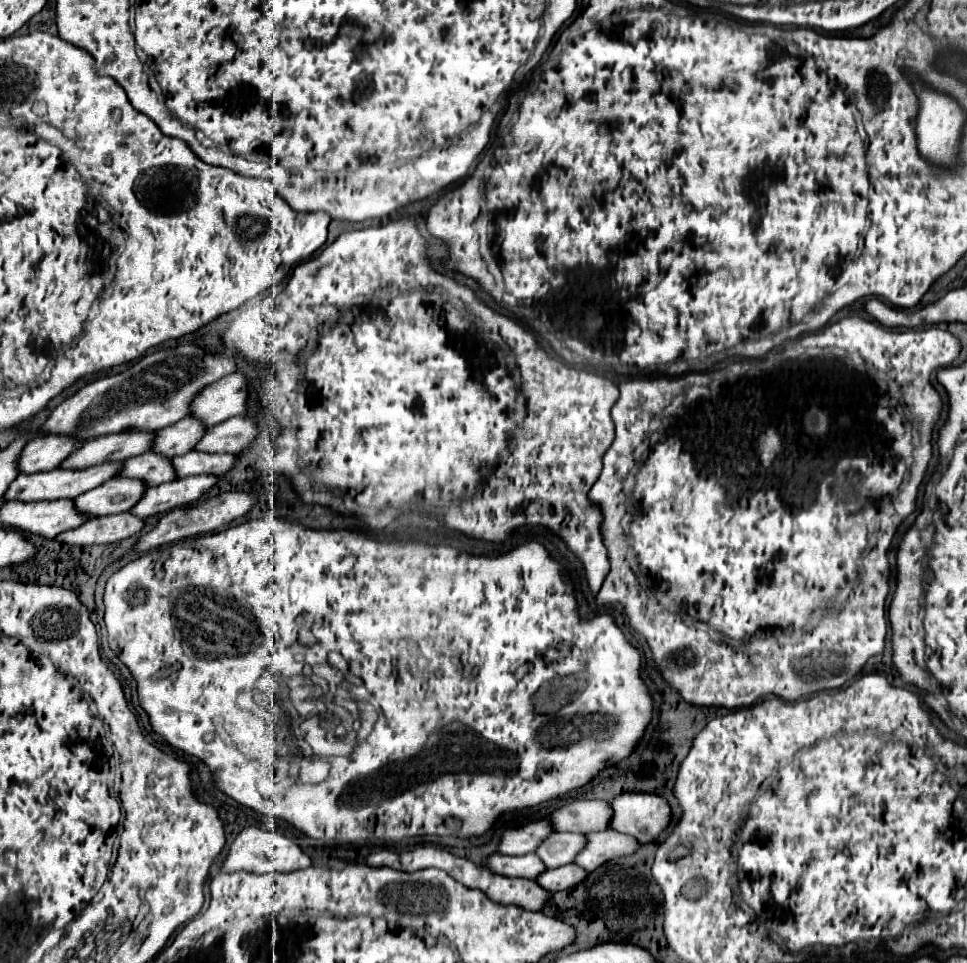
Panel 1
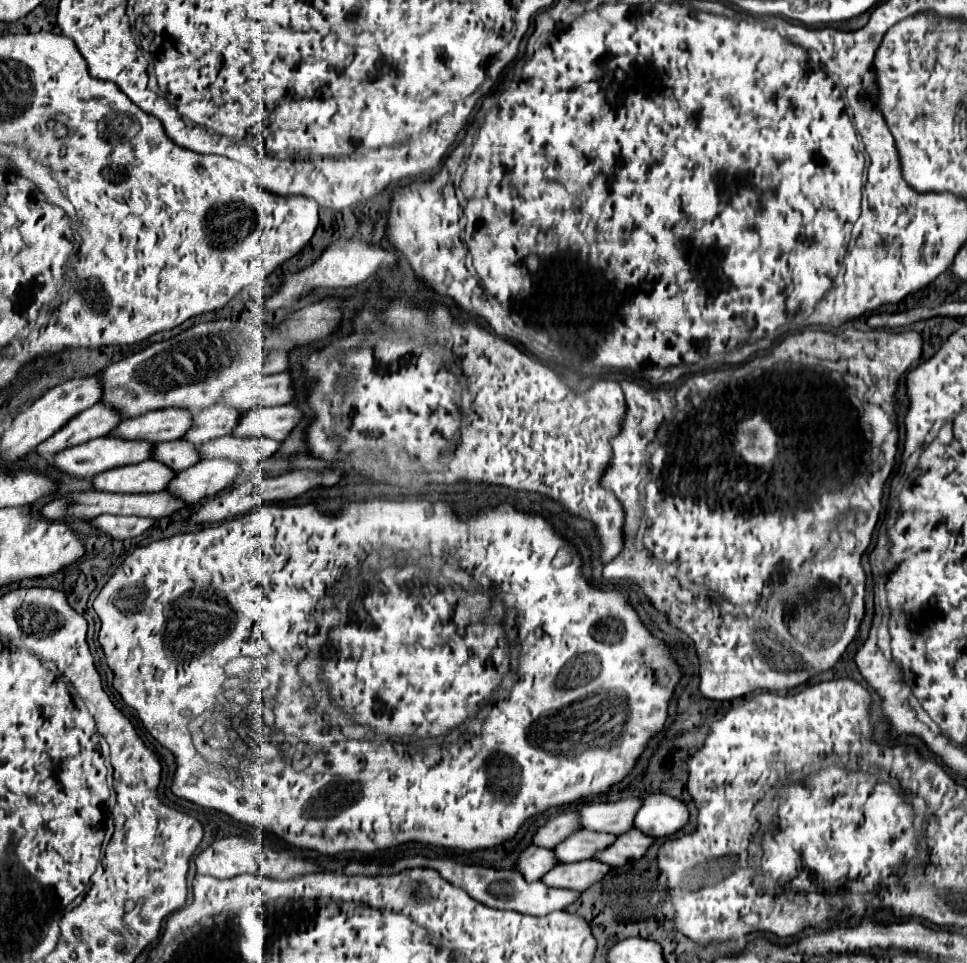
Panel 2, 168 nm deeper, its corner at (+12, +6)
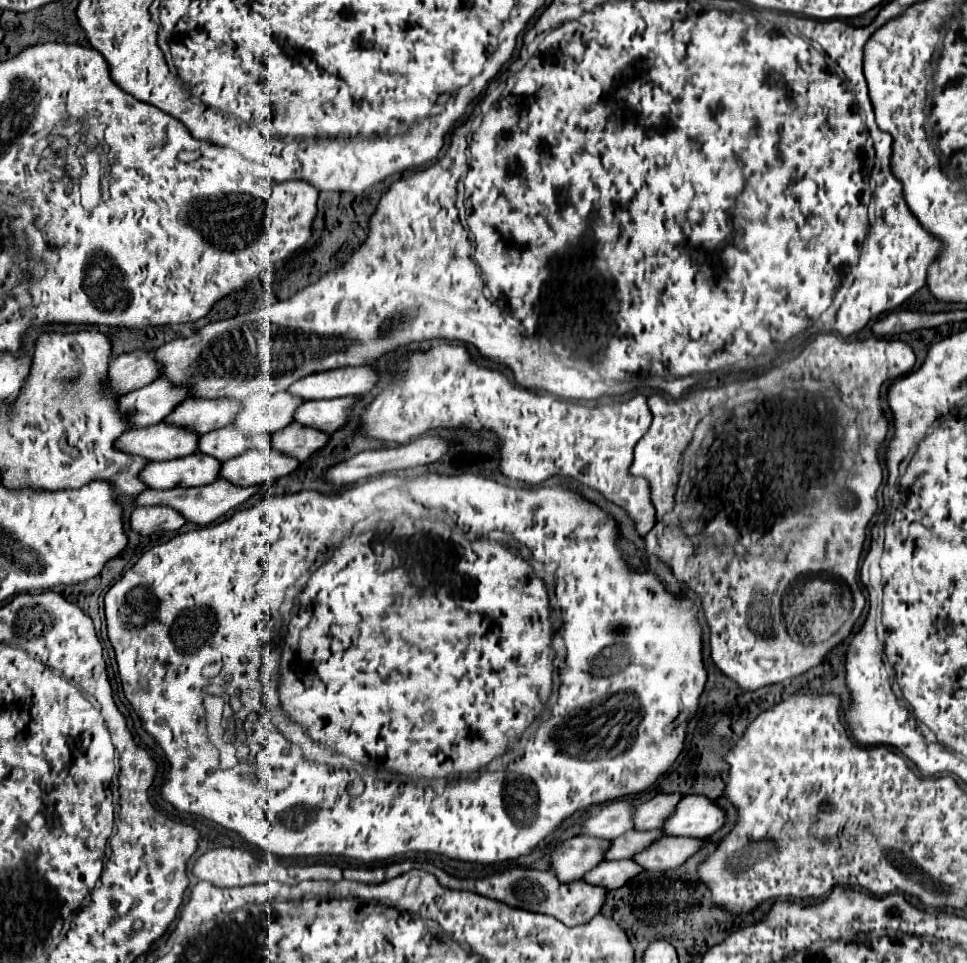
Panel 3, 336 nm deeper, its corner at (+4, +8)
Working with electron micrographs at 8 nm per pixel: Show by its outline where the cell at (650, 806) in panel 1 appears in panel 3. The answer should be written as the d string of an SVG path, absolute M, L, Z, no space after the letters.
M684 796L676 808L676 812L672 814L672 818L668 820L668 824L664 824L664 832L668 836L692 836L692 838L710 838L716 830L722 828L724 824L724 810L710 798L706 796Z

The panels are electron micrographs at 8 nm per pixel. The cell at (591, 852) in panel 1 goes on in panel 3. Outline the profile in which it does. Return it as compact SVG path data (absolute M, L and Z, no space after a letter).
M664 836L650 844L644 852L636 854L634 860L646 870L674 870L686 864L704 846L704 840L682 838L682 836Z

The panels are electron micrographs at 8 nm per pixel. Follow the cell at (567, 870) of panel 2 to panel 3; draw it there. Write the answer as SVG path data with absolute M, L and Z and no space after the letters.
M618 860L618 862L602 862L594 870L590 870L584 880L596 886L604 886L608 890L622 888L628 880L644 872L642 866L638 866L634 860Z

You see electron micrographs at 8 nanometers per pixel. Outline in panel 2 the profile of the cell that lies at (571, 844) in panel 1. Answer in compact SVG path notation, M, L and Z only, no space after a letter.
M576 830L554 848L554 856L558 862L580 862L592 858L592 852L598 852L604 844L612 844L612 840L616 840L614 834Z

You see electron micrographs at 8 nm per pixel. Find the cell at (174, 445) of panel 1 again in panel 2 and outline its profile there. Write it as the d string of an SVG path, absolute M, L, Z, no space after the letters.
M212 404L194 414L192 428L182 438L186 442L200 446L208 440L226 436L232 424L236 424L236 416L240 416L240 412L236 412L234 408L228 408L226 404Z

